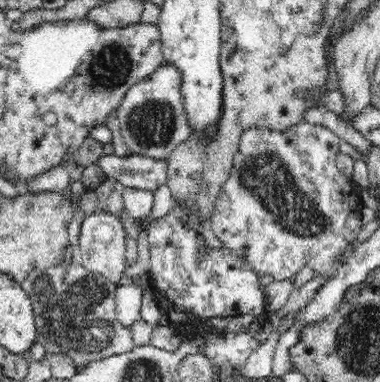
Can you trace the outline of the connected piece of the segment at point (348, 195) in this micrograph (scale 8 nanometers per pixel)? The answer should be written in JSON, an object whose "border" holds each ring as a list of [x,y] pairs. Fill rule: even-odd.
{"border":[[[302,121],[284,131],[267,129],[267,127],[261,126],[245,129],[240,138],[239,148],[234,154],[229,178],[221,187],[221,192],[217,195],[215,206],[210,216],[209,224],[213,230],[213,234],[215,234],[221,242],[225,243],[227,248],[244,250],[244,254],[247,255],[249,263],[253,265],[253,269],[256,270],[257,274],[260,274],[262,277],[265,276],[265,274],[271,275],[271,277],[275,279],[275,282],[293,279],[299,271],[302,271],[307,265],[309,268],[313,268],[317,275],[325,276],[328,280],[329,278],[333,278],[334,274],[337,274],[336,270],[356,249],[357,245],[352,246],[351,243],[355,240],[364,225],[362,223],[361,198],[359,198],[359,192],[353,188],[351,179],[343,175],[336,165],[337,154],[339,154],[339,143],[340,138],[332,130],[325,128],[323,125],[309,124],[308,122]]]}

